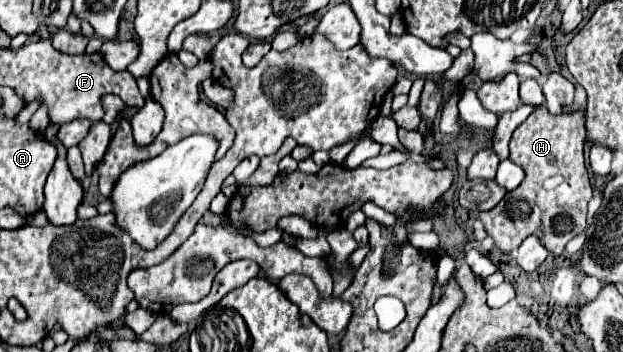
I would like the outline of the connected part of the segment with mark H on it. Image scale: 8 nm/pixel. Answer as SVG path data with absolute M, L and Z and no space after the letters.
M538 107L516 127L510 139L510 159L526 171L526 179L514 191L480 219L488 235L496 241L496 249L510 253L520 247L528 235L538 235L552 255L560 255L566 243L586 229L586 211L594 187L588 177L584 157L586 127L584 113L550 115L548 109Z

